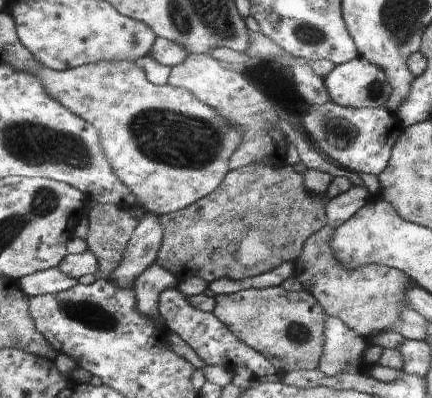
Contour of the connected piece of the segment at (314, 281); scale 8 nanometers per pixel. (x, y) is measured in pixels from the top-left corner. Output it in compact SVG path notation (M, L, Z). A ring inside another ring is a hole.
M326 224L306 239L294 264L294 279L302 285L302 290L316 298L328 316L341 319L363 338L376 337L382 331L398 333L402 327L400 315L404 313L404 307L408 307L408 287L416 287L416 283L398 269L384 265L346 267L332 251L330 241L334 231L336 228Z

